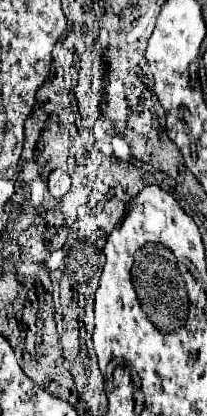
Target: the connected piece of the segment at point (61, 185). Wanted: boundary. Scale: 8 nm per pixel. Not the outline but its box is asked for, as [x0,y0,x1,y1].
[47,169,71,199]

